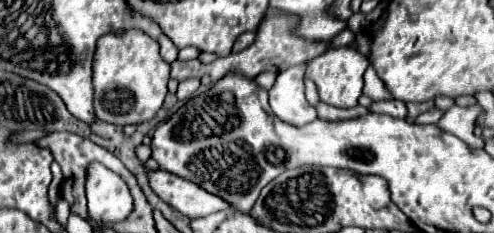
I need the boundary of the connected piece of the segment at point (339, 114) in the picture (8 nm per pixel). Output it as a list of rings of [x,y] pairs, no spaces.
[[[320,103],[316,107],[316,111],[318,111],[318,117],[324,121],[346,121],[346,119],[356,119],[356,117],[362,117],[368,113],[368,109],[364,109],[360,105],[356,105],[354,109],[336,109],[326,103]]]

